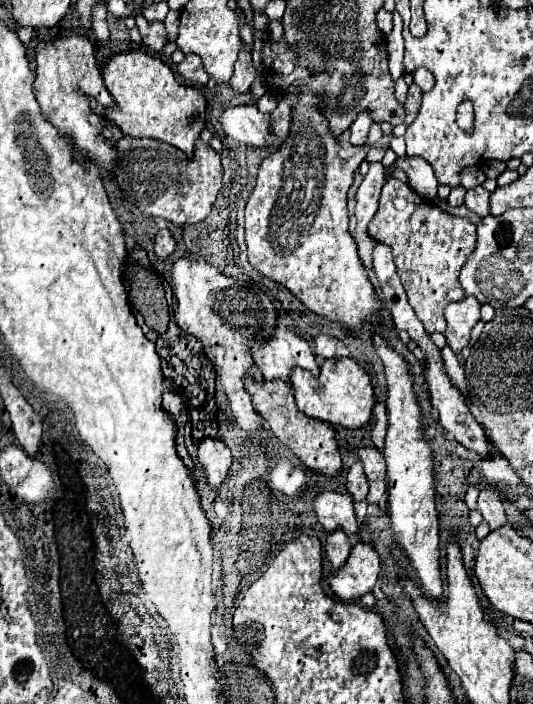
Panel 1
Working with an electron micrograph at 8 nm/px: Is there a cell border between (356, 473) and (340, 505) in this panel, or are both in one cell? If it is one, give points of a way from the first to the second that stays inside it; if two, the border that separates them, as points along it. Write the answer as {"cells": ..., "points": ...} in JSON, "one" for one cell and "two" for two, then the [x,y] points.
{"cells":"two","points":[[345,492],[348,492],[351,495],[351,500],[354,500],[355,520],[358,520],[358,525],[361,528]]}

